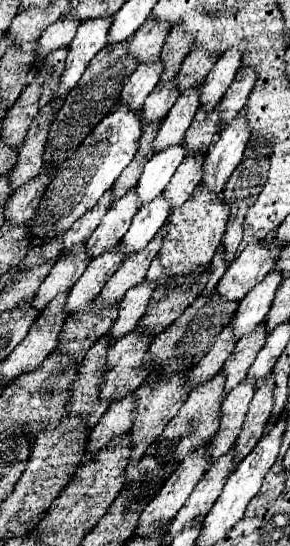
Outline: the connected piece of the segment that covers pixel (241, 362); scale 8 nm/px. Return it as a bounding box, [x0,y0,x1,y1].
[223,322,267,392]

